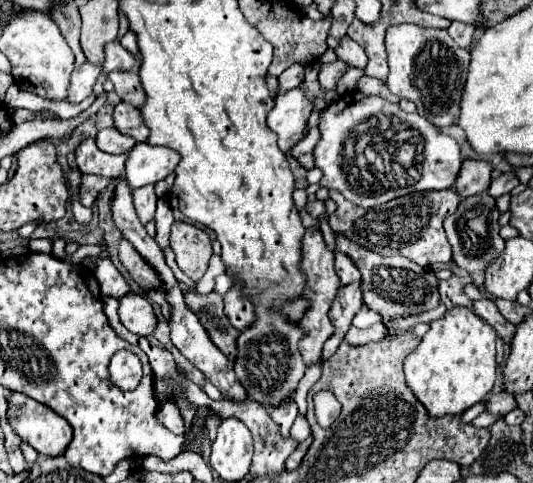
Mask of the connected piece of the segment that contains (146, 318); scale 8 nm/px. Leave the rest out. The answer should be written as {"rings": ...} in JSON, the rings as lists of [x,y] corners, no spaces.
{"rings":[[[128,292],[120,298],[120,322],[134,334],[150,336],[156,330],[156,314],[152,304],[134,292]]]}

